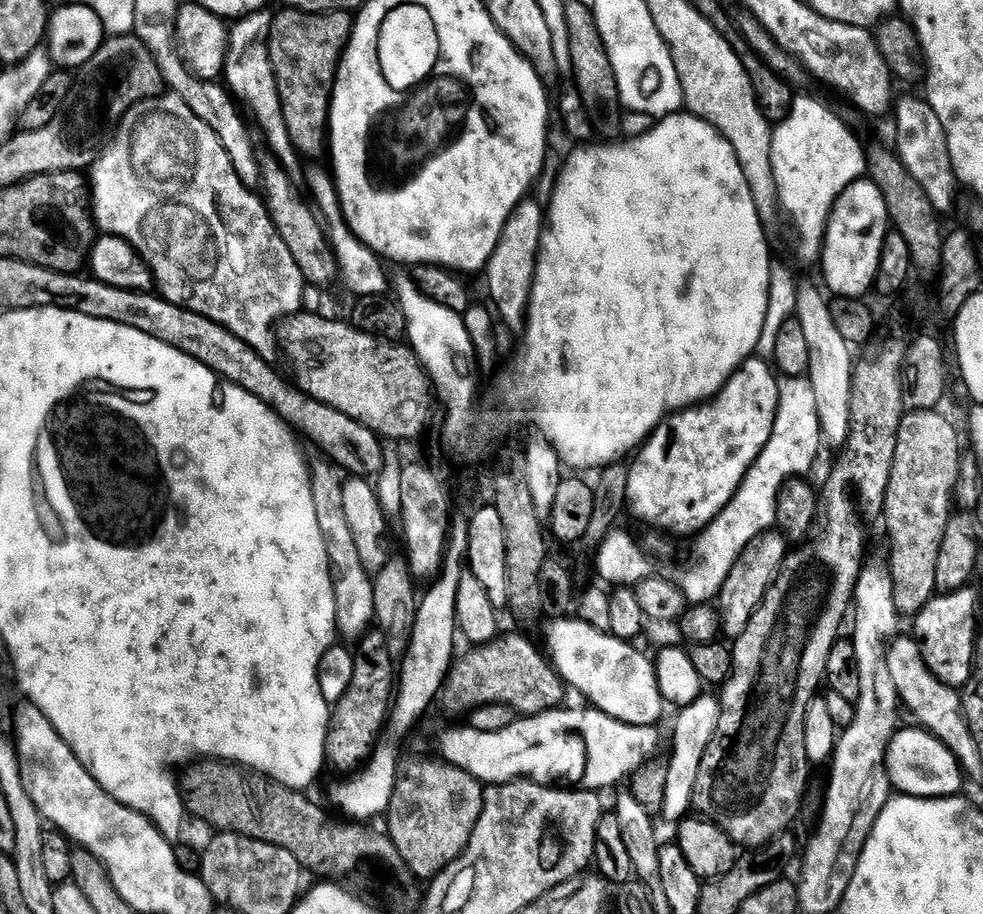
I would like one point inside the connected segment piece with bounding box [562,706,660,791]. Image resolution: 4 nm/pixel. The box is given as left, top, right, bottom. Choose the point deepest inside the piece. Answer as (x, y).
(606, 753)

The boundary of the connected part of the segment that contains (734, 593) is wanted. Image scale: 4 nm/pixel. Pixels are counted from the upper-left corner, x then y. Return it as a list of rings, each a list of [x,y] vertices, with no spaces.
[[[769,530],[758,535],[743,552],[718,595],[718,601],[721,604],[719,604],[720,626],[724,634],[727,633],[732,636],[731,638],[738,638],[745,633],[746,628],[759,610],[761,602],[765,600],[765,596],[775,583],[787,560],[789,551],[790,542],[785,533]]]

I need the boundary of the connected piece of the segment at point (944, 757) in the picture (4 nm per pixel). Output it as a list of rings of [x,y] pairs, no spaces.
[[[923,726],[901,727],[892,740],[888,765],[892,781],[901,793],[914,796],[955,796],[966,784],[966,773],[961,759],[934,731]]]

